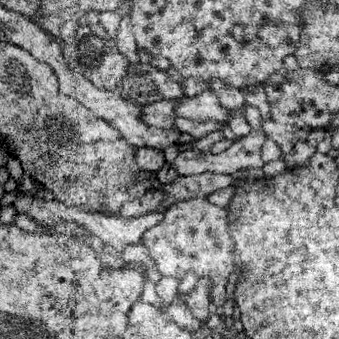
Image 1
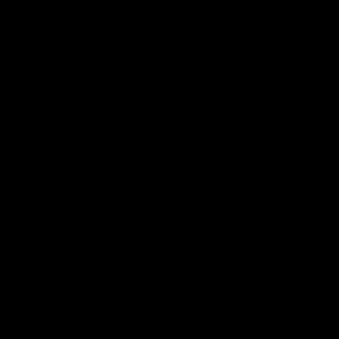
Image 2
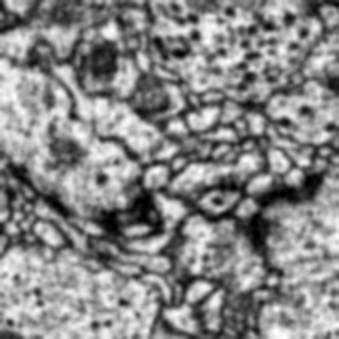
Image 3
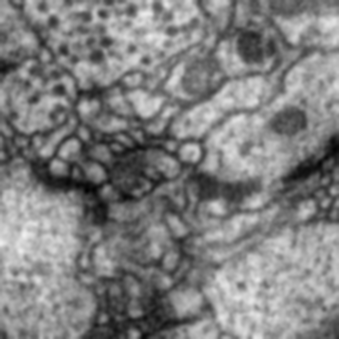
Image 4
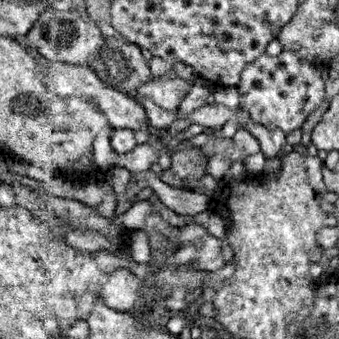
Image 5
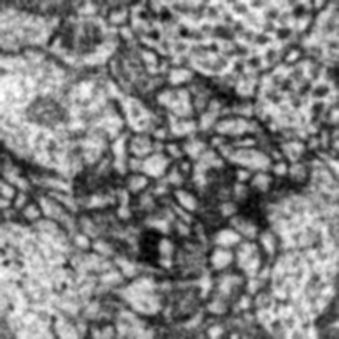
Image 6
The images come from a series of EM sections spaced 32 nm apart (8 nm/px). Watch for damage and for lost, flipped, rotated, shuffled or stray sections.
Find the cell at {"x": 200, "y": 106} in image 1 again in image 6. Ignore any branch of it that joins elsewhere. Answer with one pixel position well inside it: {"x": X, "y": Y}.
{"x": 179, "y": 101}

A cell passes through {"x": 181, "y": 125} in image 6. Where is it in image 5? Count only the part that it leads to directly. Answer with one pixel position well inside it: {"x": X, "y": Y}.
{"x": 157, "y": 117}

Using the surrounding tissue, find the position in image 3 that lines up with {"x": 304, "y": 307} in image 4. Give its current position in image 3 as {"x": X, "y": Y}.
{"x": 41, "y": 323}

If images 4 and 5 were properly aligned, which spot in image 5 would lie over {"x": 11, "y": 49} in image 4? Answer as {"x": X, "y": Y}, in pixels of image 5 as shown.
{"x": 306, "y": 44}

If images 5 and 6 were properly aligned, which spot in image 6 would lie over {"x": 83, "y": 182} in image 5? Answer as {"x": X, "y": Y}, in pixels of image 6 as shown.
{"x": 102, "y": 189}

